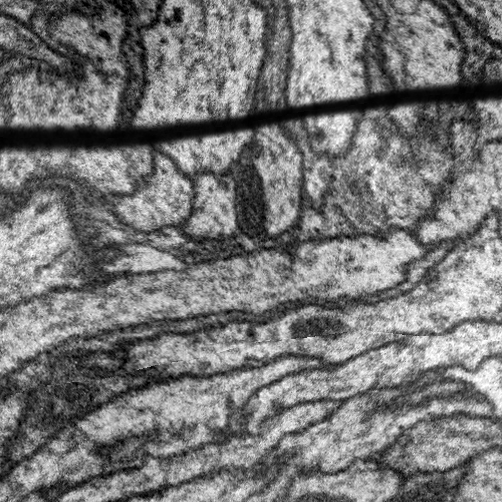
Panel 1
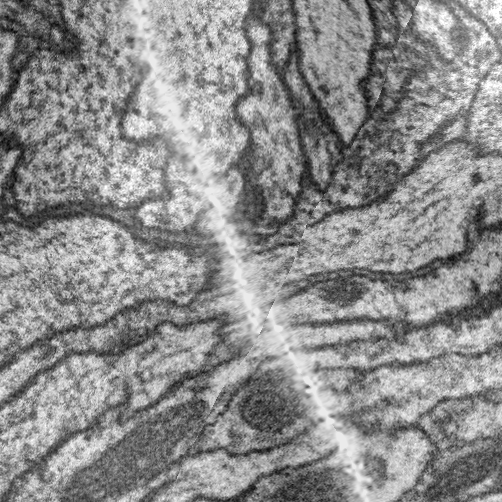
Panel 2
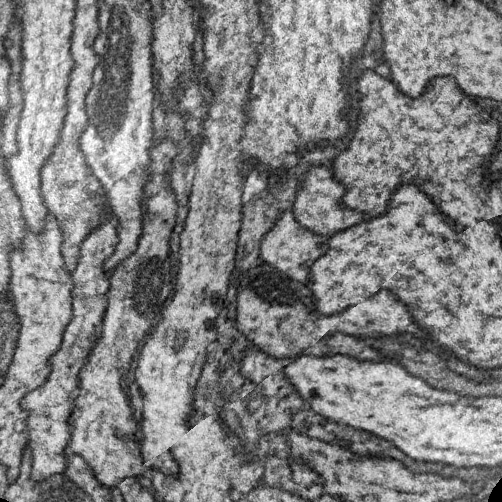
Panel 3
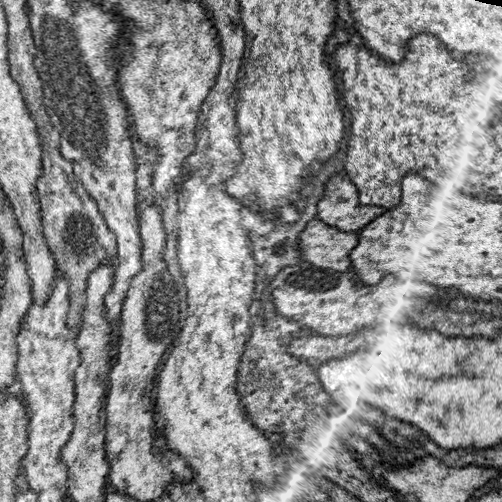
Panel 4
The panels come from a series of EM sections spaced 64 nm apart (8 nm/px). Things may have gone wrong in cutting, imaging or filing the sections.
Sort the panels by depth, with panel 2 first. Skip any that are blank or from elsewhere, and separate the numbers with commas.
2, 4, 3, 1

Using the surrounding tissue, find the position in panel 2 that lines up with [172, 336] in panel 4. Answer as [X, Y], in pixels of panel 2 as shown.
[352, 276]

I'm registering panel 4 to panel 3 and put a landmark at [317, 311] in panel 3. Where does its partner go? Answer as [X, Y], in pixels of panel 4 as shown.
[356, 287]

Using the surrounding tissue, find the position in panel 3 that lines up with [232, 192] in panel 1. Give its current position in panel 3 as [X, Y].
[286, 270]

